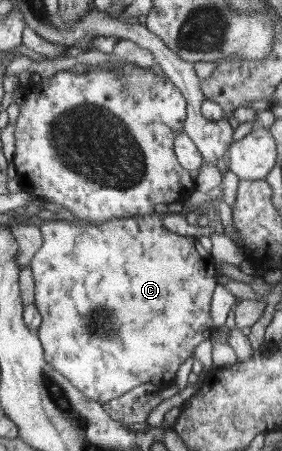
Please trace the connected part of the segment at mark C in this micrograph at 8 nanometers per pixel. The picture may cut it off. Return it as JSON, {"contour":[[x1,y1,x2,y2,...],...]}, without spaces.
{"contour":[[154,213,146,216,122,217,121,219,112,219,107,223,87,226,75,226,71,222,59,220,59,222,45,222,43,228,40,228,44,236,44,243,36,252,30,268,34,272,36,281,35,303,42,314,42,325,38,330,38,335,44,344,45,360,49,361,77,388,80,388,85,396,101,401,103,404,114,398,119,398,143,384,155,383,164,387,173,383,181,364,193,356,193,352,201,344,201,340,210,340,215,330,212,300,216,288,220,285,219,274,215,267,217,260,211,252,209,253,201,247,196,237,181,236,181,234,167,230,163,224,163,217,162,214]]}

